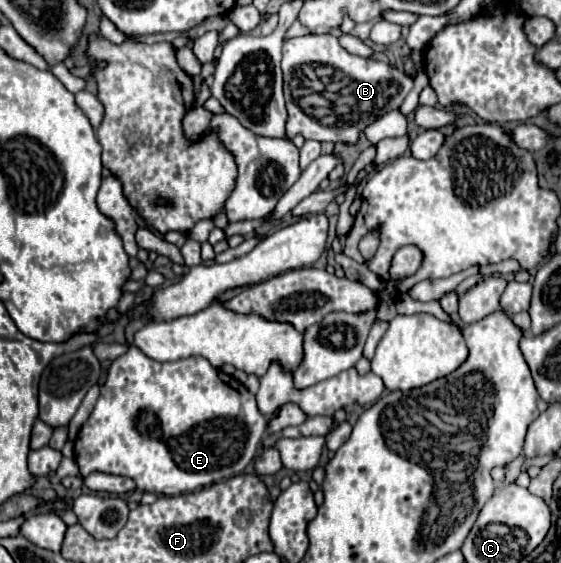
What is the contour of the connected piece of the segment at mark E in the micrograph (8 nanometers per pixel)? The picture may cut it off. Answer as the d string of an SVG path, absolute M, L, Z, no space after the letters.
M129 346L123 356L113 360L93 414L75 438L75 460L83 478L91 472L119 474L133 478L141 492L179 496L241 474L261 448L265 428L267 418L259 414L255 396L233 376L215 370L205 358L157 362Z

